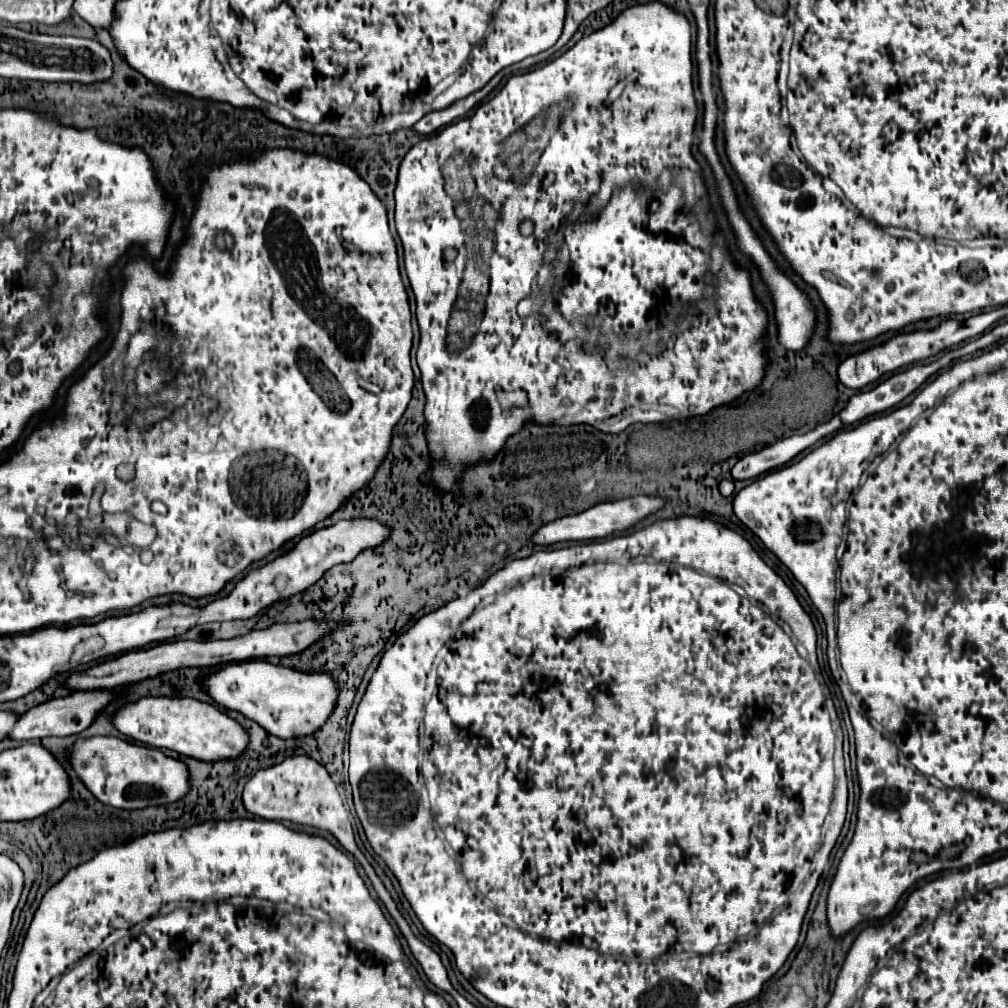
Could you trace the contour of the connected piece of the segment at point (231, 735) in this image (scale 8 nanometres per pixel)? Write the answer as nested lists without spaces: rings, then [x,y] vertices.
[[[142,697],[128,703],[114,715],[114,725],[124,735],[156,749],[170,749],[184,757],[200,761],[232,761],[244,755],[250,745],[248,731],[224,711],[196,699],[168,699],[168,697]]]

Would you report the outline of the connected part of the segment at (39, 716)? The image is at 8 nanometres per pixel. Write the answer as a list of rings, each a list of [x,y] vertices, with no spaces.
[[[92,689],[92,691],[72,691],[68,697],[60,697],[60,699],[52,699],[46,701],[34,709],[30,709],[28,713],[20,715],[18,723],[14,725],[14,729],[10,731],[10,739],[14,741],[30,741],[30,739],[42,739],[42,737],[66,737],[66,735],[78,735],[84,729],[88,729],[96,715],[116,699],[116,689]]]

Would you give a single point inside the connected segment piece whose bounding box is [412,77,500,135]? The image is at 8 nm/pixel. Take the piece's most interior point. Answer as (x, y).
(433, 122)

